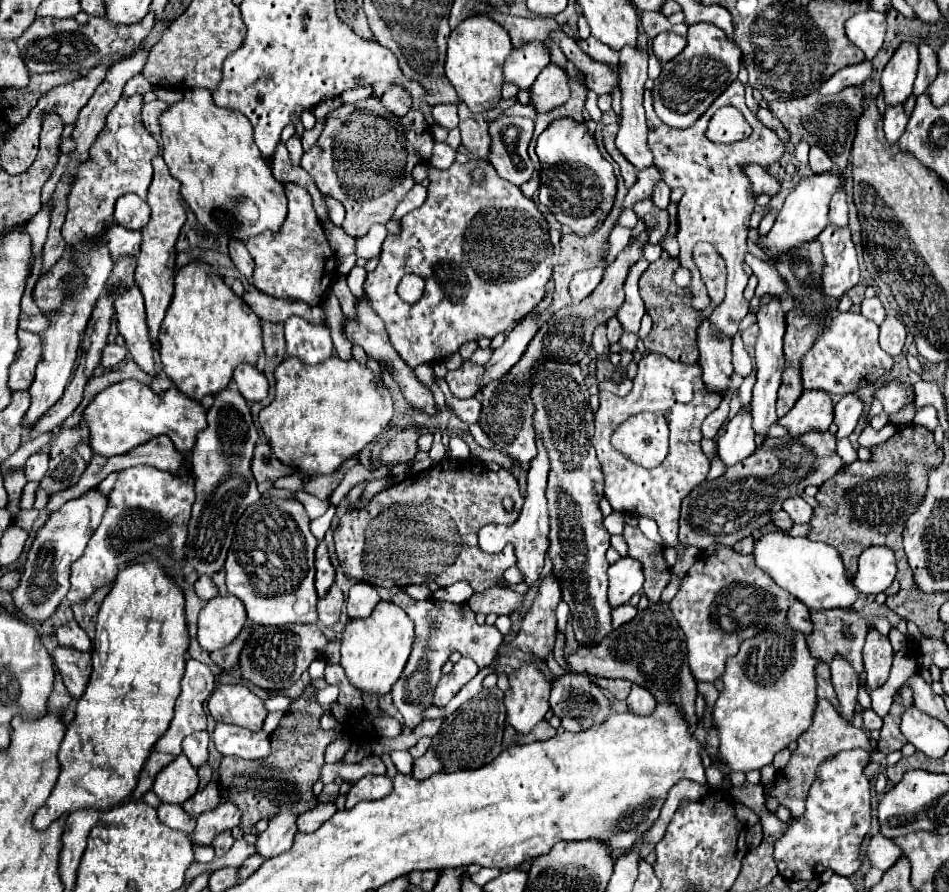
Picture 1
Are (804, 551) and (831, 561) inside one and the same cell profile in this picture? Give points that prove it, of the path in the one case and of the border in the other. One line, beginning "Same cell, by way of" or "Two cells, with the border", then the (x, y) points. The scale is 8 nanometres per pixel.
Same cell, by way of (818, 559)

